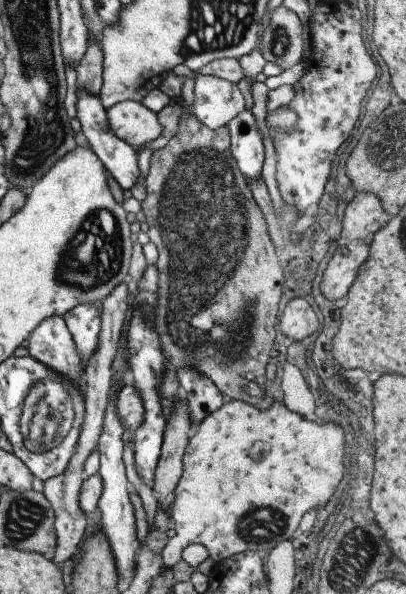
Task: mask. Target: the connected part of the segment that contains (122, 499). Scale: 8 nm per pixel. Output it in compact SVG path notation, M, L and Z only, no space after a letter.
M110 394L105 404L101 434L97 443L98 458L100 459L100 469L97 470L97 474L100 476L102 484L102 491L97 501L97 509L98 514L100 514L100 530L109 543L117 576L130 578L133 577L133 572L135 571L135 554L142 545L139 544L135 536L135 520L132 506L128 499L130 489L121 458L124 449L121 436L124 431L125 427L117 412L117 394Z

